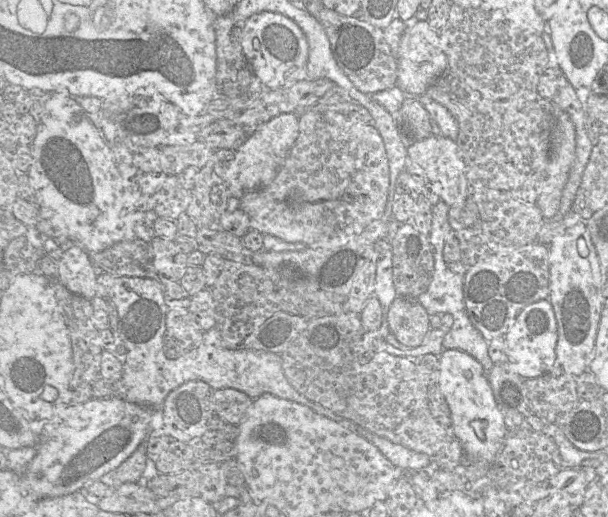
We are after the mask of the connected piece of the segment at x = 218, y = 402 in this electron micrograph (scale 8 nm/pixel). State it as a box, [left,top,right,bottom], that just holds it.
[212,388,253,425]

